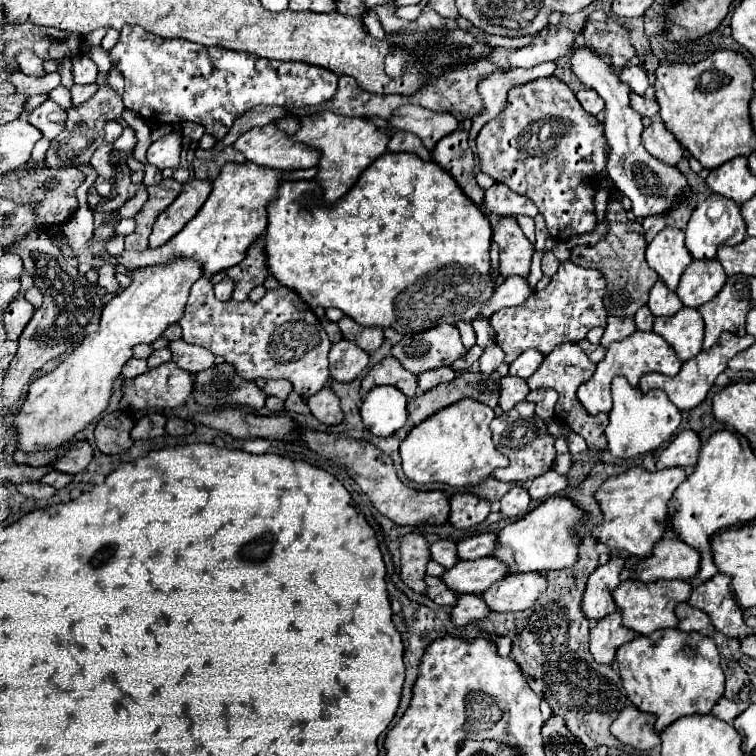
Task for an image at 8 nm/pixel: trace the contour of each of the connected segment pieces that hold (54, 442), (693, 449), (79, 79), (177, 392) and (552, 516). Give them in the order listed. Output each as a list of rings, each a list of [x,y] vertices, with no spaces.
[[[173,259],[163,265],[135,269],[131,285],[103,305],[99,329],[89,333],[55,371],[29,385],[27,399],[12,424],[17,429],[15,447],[27,453],[55,449],[61,443],[71,441],[75,433],[83,431],[101,411],[105,411],[113,393],[113,381],[133,357],[133,347],[139,343],[153,343],[169,325],[183,317],[191,285],[201,275],[203,265],[197,259]]]
[[[681,431],[661,453],[657,461],[657,469],[669,469],[669,467],[683,467],[685,473],[691,473],[695,469],[697,457],[699,457],[701,441],[695,431]]]
[[[77,55],[71,59],[73,63],[73,69],[71,69],[71,75],[73,75],[73,81],[75,83],[93,83],[97,79],[97,65],[87,57],[87,55]]]
[[[169,361],[123,385],[123,399],[131,409],[171,411],[183,405],[191,391],[191,375]]]
[[[551,497],[539,503],[525,517],[505,525],[497,533],[497,543],[491,557],[503,561],[509,573],[527,573],[527,571],[547,571],[547,569],[565,569],[577,561],[577,537],[573,537],[571,527],[583,521],[581,509],[567,497]]]

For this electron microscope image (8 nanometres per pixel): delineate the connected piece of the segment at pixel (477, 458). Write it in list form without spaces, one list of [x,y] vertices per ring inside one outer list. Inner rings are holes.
[[[473,399],[457,401],[449,409],[441,409],[429,421],[413,427],[401,443],[403,471],[415,483],[443,483],[451,487],[479,485],[493,475],[495,469],[507,467],[509,459],[499,453],[491,441],[489,423],[495,417],[493,409]]]

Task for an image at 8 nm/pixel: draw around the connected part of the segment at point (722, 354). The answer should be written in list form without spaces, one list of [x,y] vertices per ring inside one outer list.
[[[723,333],[723,335],[719,337],[719,341],[717,341],[711,349],[701,351],[697,357],[685,361],[683,367],[681,367],[681,371],[679,371],[679,375],[675,375],[675,377],[665,377],[665,375],[661,375],[661,373],[649,373],[649,375],[641,377],[639,389],[641,389],[643,393],[647,393],[647,391],[651,391],[651,389],[663,389],[663,391],[667,393],[669,401],[671,401],[677,409],[681,409],[681,411],[693,409],[693,407],[697,407],[697,405],[703,403],[703,399],[707,397],[707,393],[709,393],[711,385],[715,383],[717,375],[727,369],[727,361],[733,359],[737,353],[745,351],[745,349],[751,347],[751,345],[753,345],[753,337],[751,337],[751,335],[737,337],[737,335],[733,335],[733,333]]]

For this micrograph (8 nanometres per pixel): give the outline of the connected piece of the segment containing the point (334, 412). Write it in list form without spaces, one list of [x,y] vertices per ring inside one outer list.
[[[323,387],[319,393],[309,397],[307,405],[309,405],[311,413],[325,425],[339,425],[343,421],[343,411],[341,411],[341,405],[339,405],[339,397],[327,387]]]

